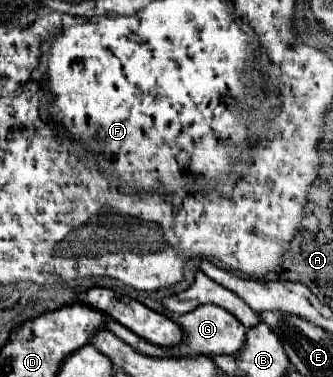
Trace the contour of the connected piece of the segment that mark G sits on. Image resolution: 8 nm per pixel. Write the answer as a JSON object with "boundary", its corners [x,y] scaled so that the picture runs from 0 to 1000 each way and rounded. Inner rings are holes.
{"boundary":[[[616,806],[616,812],[598,812],[586,817],[580,828],[562,828],[550,833],[538,849],[538,865],[550,870],[556,881],[556,907],[538,912],[538,918],[520,918],[520,923],[477,923],[465,912],[447,912],[441,902],[423,902],[411,886],[387,881],[375,865],[351,859],[345,849],[321,844],[321,870],[357,891],[375,912],[387,912],[399,928],[411,928],[417,939],[435,939],[435,944],[453,944],[453,950],[556,950],[556,944],[586,944],[586,939],[610,939],[610,944],[652,944],[652,939],[694,939],[706,944],[712,934],[730,928],[736,918],[736,902],[742,902],[742,875],[736,865],[688,828],[676,828],[676,817],[652,817],[646,806]]]}

